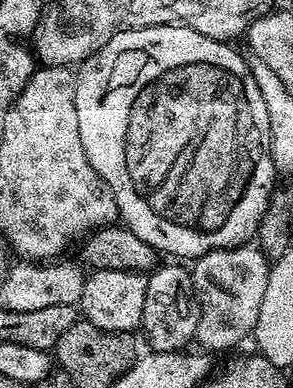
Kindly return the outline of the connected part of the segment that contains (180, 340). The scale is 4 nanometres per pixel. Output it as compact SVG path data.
M164 265L157 266L156 270L151 272L147 276L148 284L146 285L146 305L142 309L142 321L140 322L140 327L144 335L148 338L148 347L153 351L184 351L187 348L187 343L190 344L195 340L196 330L198 329L198 317L200 316L200 302L196 300L196 290L192 284L192 277L189 268L184 265L176 265L180 267L164 267Z

